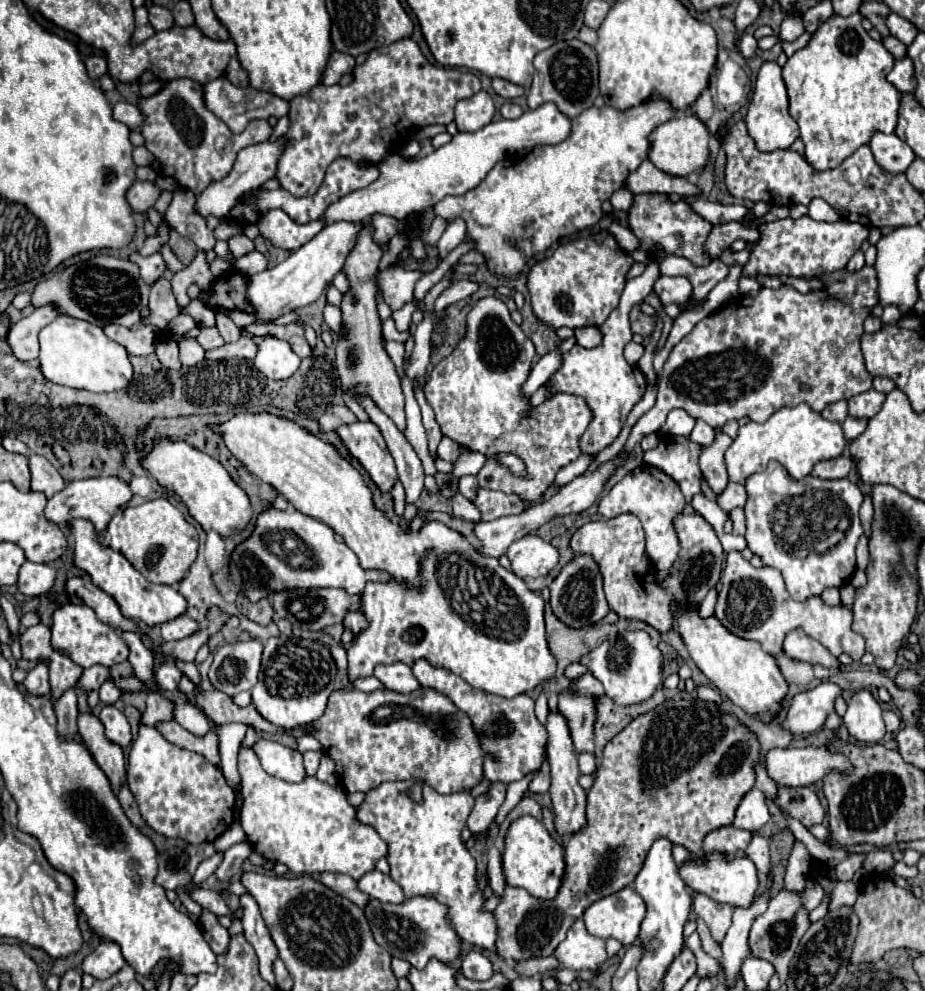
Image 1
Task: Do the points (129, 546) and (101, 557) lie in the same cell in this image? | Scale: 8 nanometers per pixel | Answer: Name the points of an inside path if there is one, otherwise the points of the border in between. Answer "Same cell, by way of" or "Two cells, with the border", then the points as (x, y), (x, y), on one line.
Two cells, with the border (100, 535), (100, 541), (105, 548), (111, 548), (111, 550), (123, 554), (126, 560), (136, 570), (139, 570), (148, 582), (176, 587)

